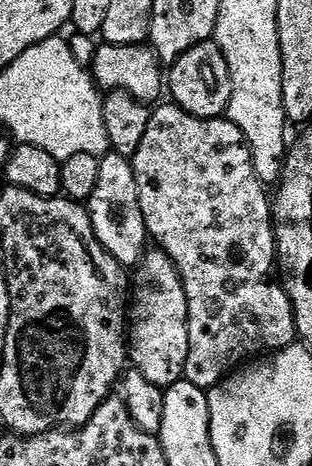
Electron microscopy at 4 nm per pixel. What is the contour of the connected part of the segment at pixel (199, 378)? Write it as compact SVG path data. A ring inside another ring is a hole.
M167 101L167 104L165 103L152 110L149 129L145 129L145 137L141 137L141 145L137 145L137 153L130 156L131 168L135 174L141 217L145 217L148 236L153 240L154 246L162 249L173 261L185 289L185 301L189 309L189 317L187 318L189 357L185 361L183 379L198 387L210 389L217 386L222 379L226 379L232 371L242 367L244 363L273 351L284 351L287 346L296 342L295 310L282 282L271 283L271 271L273 275L277 267L273 203L269 198L268 188L260 181L253 169L253 157L249 145L245 141L245 133L241 133L241 129L237 129L237 125L233 125L231 120L226 117L218 119L193 117L185 109L175 106L174 102Z

